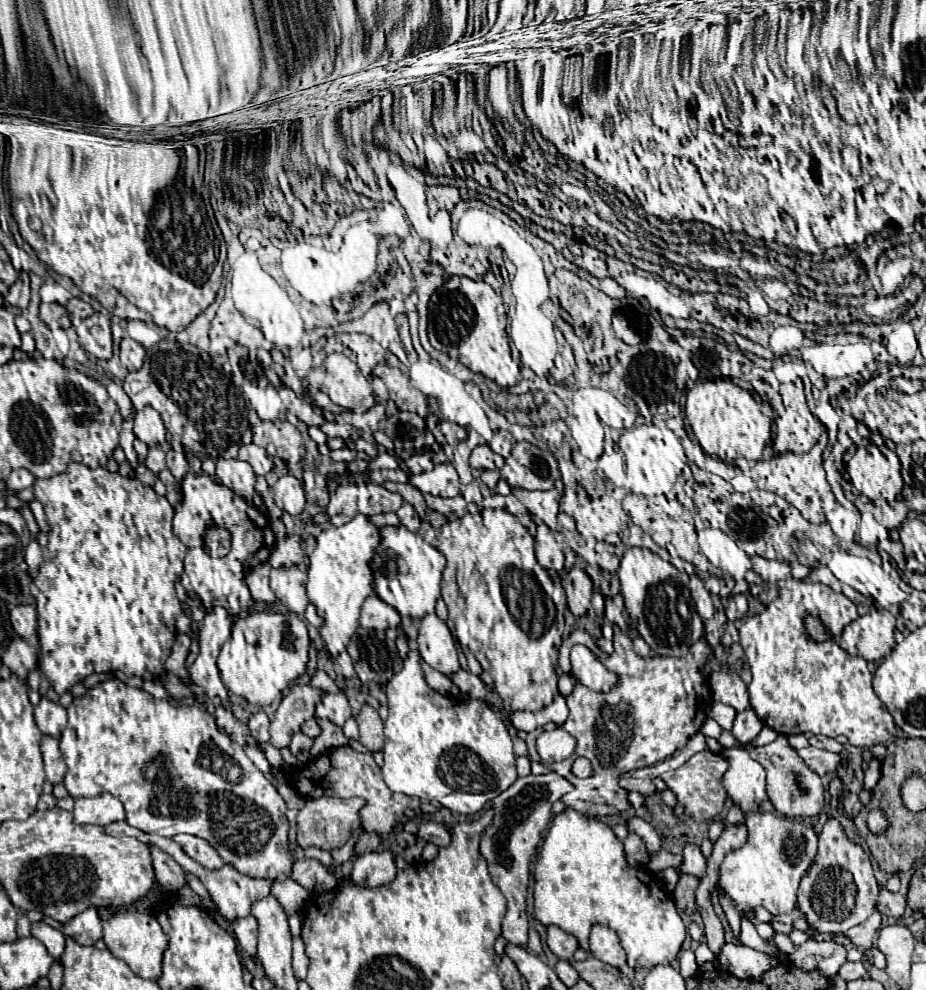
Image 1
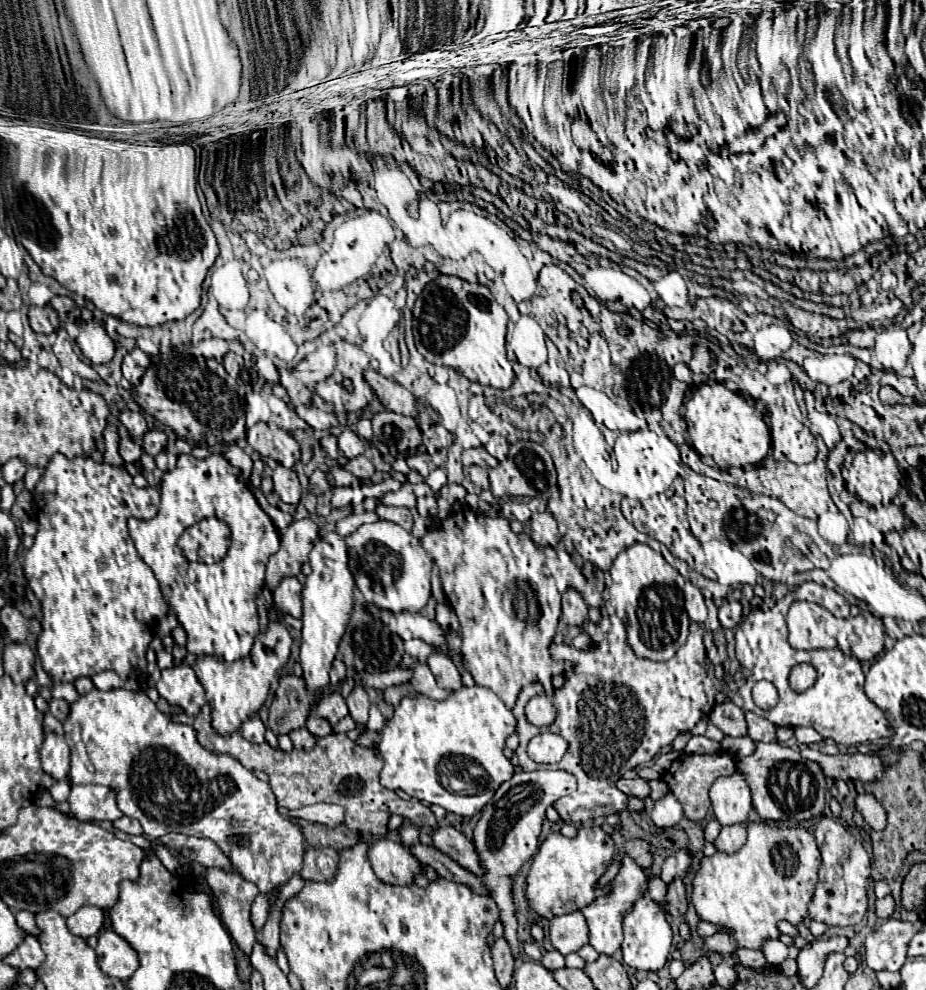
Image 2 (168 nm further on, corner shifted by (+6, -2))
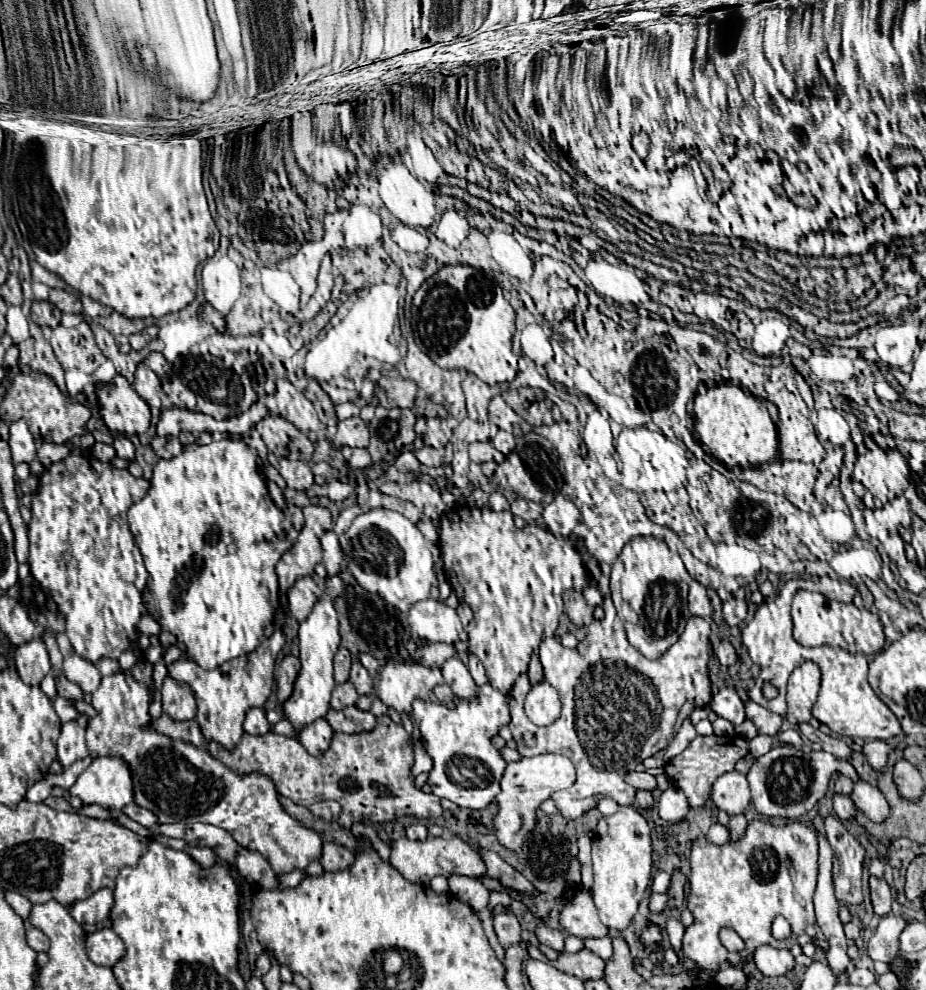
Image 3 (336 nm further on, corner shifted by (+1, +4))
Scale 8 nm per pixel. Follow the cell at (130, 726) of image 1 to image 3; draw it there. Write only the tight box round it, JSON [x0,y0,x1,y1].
[86,672,322,876]

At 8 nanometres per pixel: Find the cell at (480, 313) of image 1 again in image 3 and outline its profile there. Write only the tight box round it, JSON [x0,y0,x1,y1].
[414,264,518,386]

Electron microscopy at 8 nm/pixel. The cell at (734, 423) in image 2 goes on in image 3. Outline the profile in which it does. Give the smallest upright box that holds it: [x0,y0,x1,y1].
[694,384,778,468]

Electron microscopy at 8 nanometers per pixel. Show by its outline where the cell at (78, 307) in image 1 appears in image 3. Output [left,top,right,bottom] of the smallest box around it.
[50,290,82,314]

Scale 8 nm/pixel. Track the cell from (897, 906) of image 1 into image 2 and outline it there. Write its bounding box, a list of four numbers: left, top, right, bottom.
[875,896,895,920]

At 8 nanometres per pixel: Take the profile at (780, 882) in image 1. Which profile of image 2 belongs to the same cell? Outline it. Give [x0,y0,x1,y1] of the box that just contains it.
[693,822,821,956]

